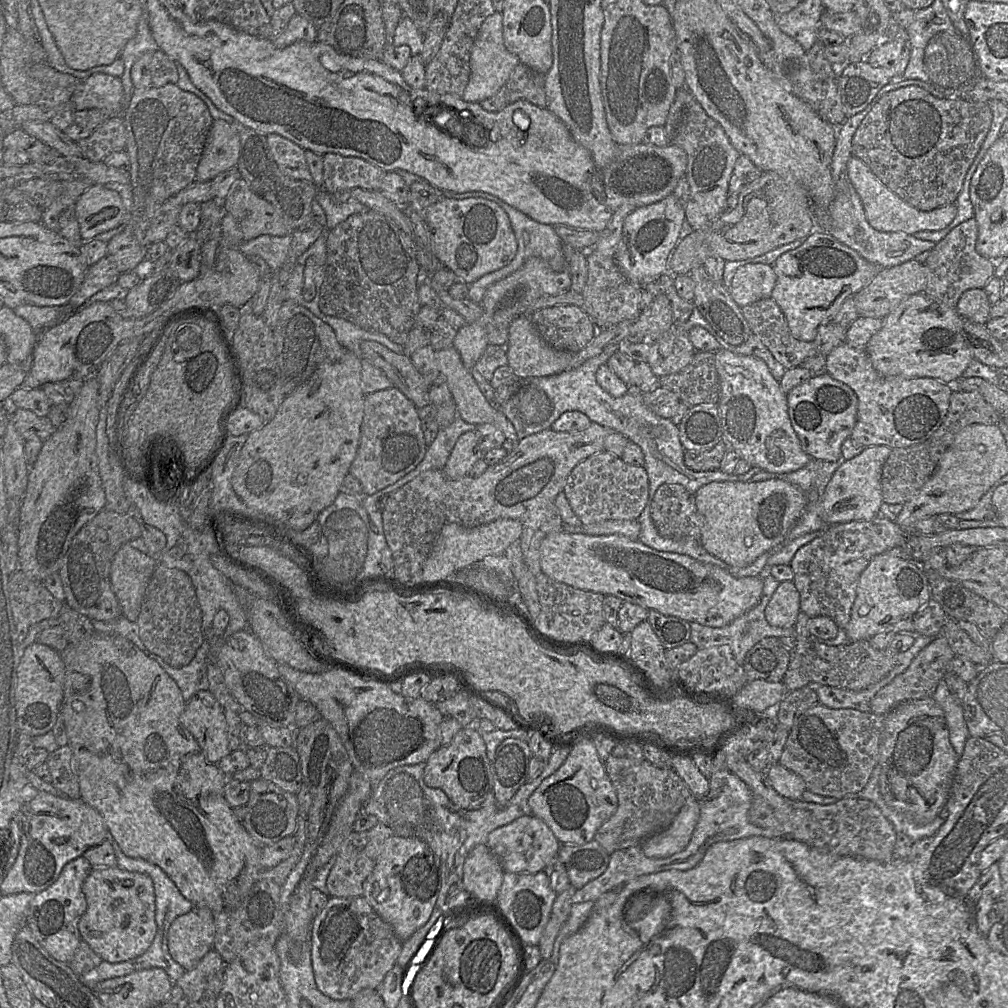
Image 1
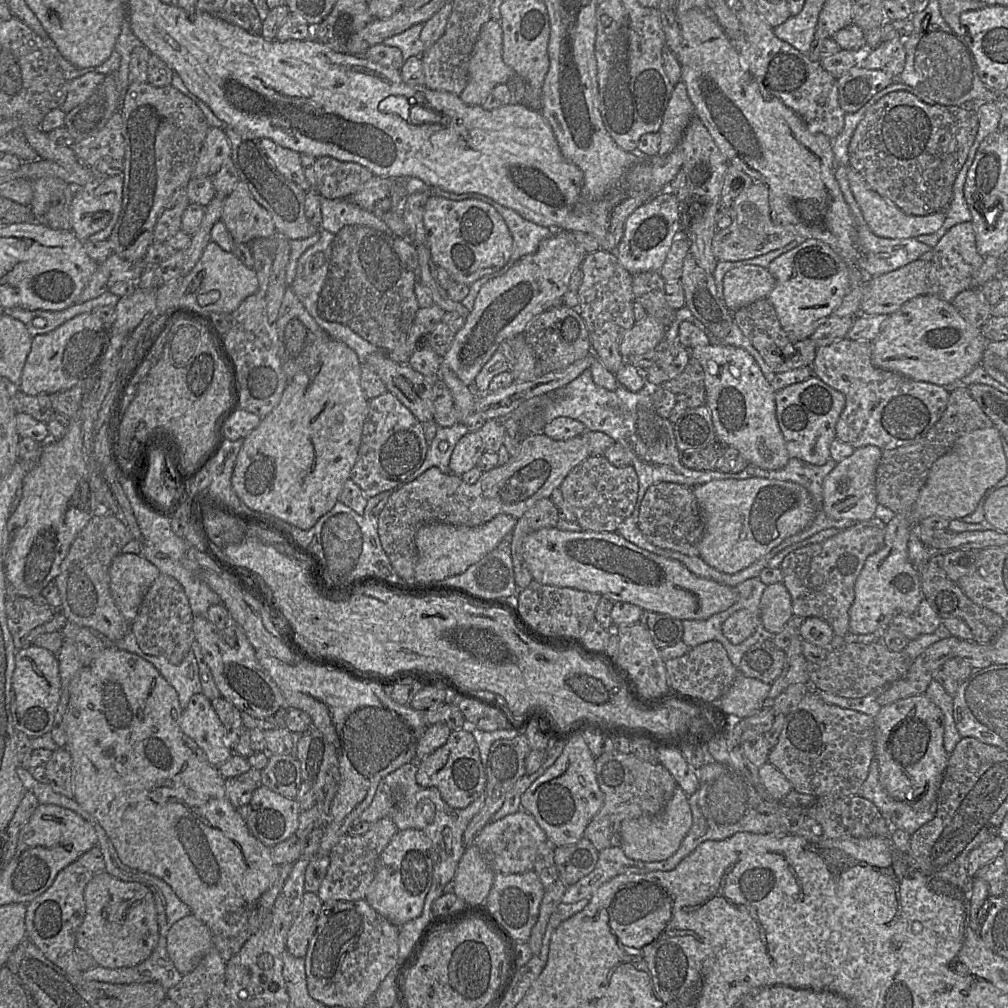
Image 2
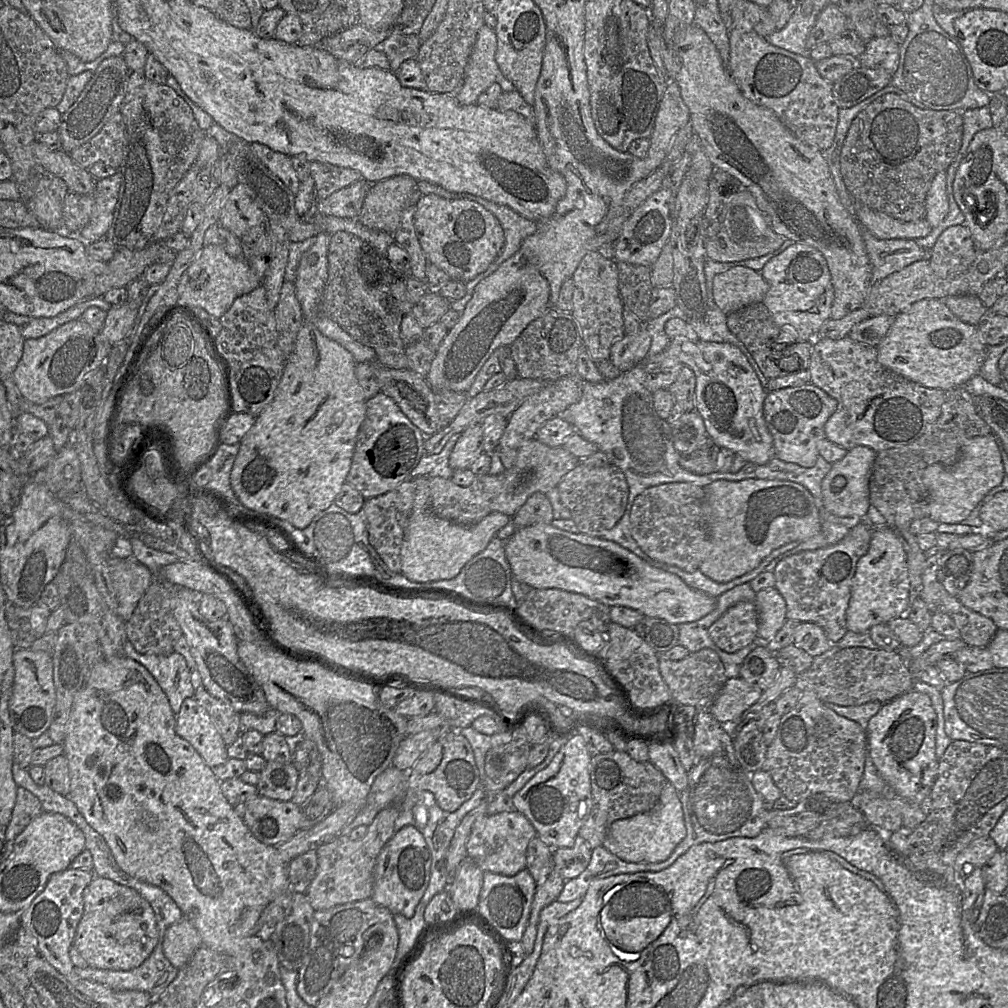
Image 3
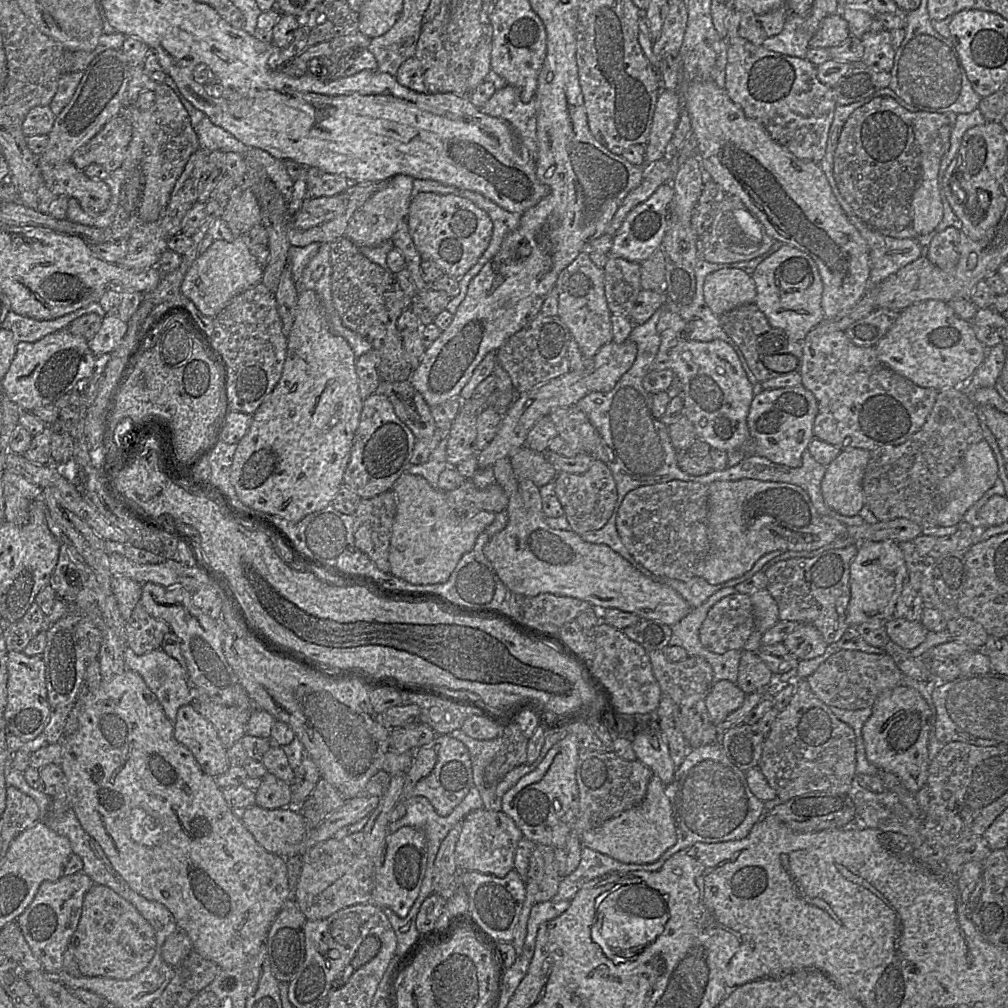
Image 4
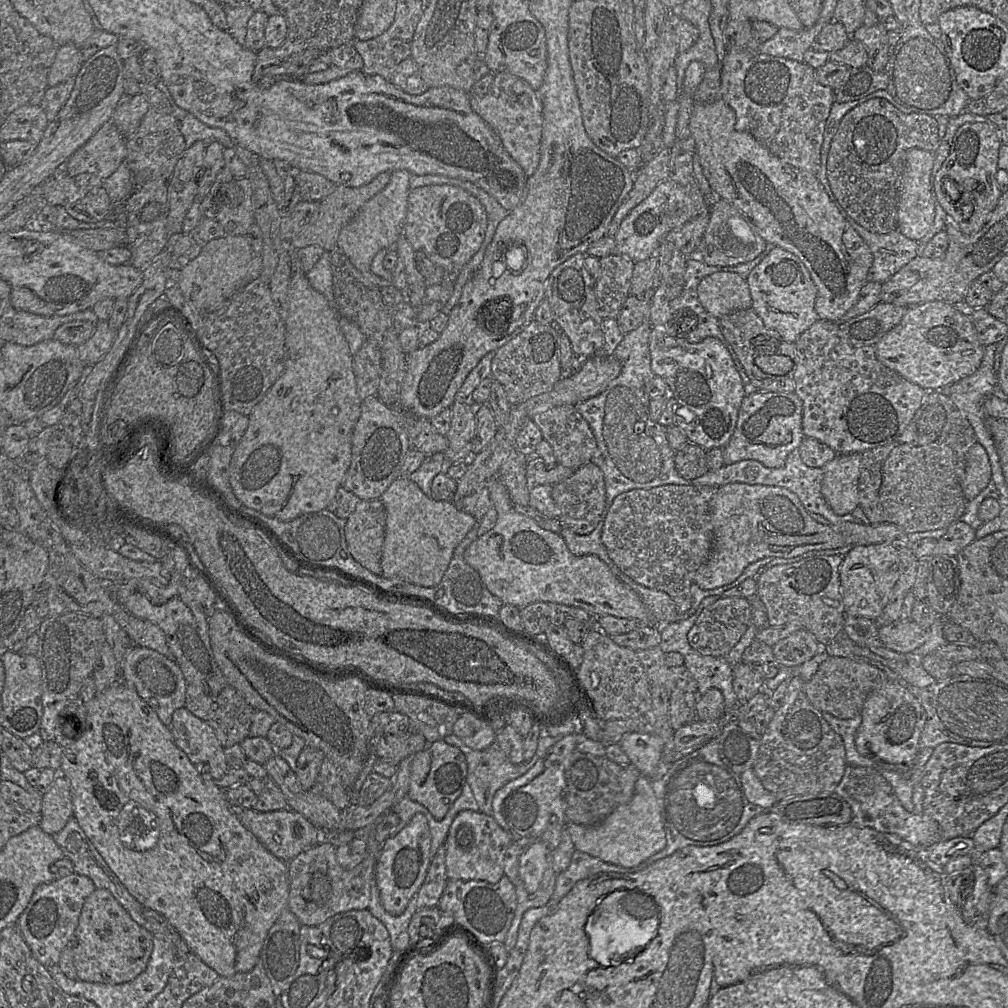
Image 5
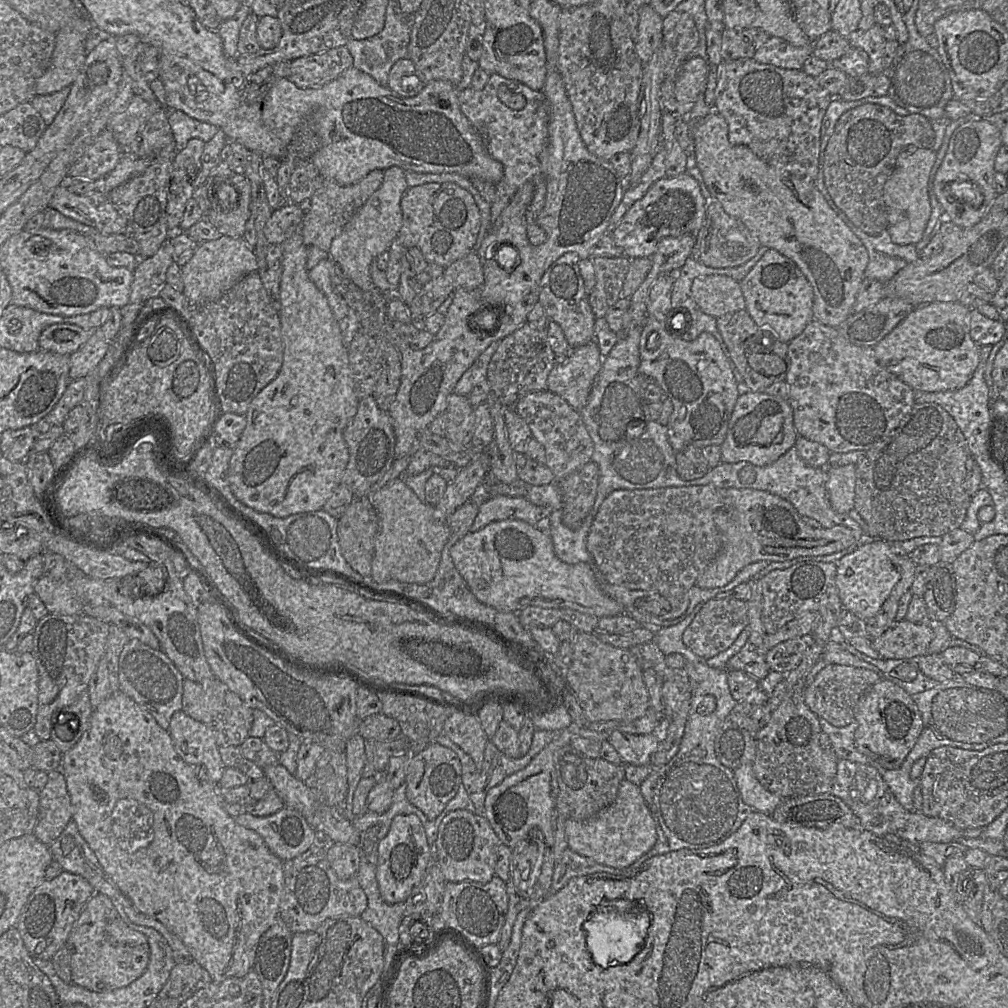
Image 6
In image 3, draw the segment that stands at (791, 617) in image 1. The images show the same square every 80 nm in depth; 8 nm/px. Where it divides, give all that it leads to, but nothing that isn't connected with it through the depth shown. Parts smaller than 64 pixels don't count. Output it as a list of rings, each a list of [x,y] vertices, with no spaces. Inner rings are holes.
[[[775,587],[758,592],[754,599],[757,612],[757,638],[770,641],[786,621],[786,603]]]

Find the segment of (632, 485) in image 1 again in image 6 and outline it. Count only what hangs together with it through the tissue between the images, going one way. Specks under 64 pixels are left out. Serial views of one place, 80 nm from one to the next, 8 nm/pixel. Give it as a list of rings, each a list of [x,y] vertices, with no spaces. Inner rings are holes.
[[[589,461],[556,483],[562,495],[562,522],[578,529],[592,509],[600,477],[599,467]]]

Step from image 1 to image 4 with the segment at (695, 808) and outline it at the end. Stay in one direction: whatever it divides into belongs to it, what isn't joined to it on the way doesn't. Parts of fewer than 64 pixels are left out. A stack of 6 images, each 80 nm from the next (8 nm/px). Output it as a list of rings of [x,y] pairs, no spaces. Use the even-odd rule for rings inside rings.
[[[658,776],[648,783],[643,801],[600,826],[579,835],[582,847],[587,847],[625,864],[649,864],[657,861],[677,842],[673,807],[666,795],[666,785]]]

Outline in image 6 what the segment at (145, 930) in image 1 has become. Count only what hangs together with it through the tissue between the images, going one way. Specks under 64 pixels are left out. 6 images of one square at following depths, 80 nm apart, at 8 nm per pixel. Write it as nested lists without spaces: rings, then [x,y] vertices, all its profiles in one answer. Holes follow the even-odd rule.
[[[94,893],[88,900],[65,945],[71,955],[71,982],[95,992],[129,985],[145,971],[149,963],[147,937],[132,929],[112,900],[101,893]]]

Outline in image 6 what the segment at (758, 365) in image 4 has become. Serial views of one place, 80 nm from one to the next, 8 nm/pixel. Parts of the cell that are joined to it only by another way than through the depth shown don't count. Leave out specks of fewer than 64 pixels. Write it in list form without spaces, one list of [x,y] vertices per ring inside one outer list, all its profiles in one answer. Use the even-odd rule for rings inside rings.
[[[746,309],[734,313],[728,313],[717,318],[717,327],[728,348],[733,363],[739,370],[744,383],[750,388],[751,392],[764,392],[764,389],[773,383],[785,380],[786,373],[776,376],[764,376],[755,368],[752,369],[749,365],[748,357],[753,353],[776,354],[787,362],[788,367],[790,358],[788,356],[788,343],[779,341],[773,333],[759,327]]]

